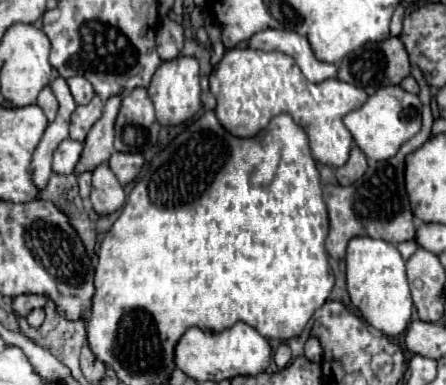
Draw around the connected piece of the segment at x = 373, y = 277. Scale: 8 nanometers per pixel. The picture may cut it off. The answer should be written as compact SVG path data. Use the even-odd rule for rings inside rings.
M354 237L346 249L346 287L352 305L362 313L366 323L384 335L400 335L412 315L412 297L406 281L404 259L398 249L382 239Z

